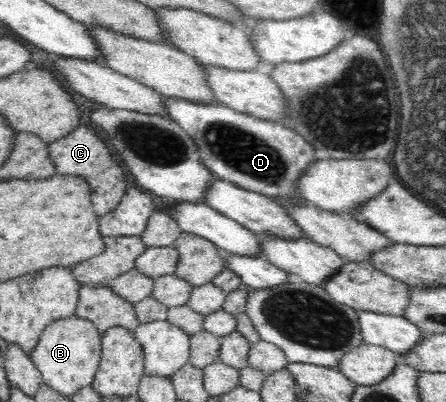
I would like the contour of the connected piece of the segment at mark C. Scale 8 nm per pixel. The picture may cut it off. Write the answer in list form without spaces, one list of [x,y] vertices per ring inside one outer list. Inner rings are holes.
[[[81,124],[65,137],[49,143],[49,158],[55,164],[55,174],[78,175],[87,180],[97,217],[115,210],[129,188],[123,167],[111,158],[107,145],[97,136],[95,130],[88,126]]]

